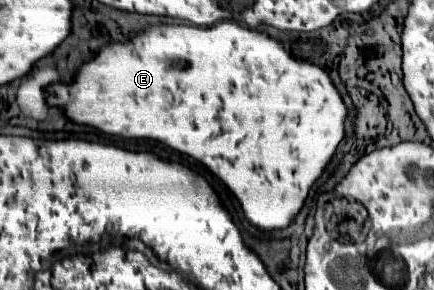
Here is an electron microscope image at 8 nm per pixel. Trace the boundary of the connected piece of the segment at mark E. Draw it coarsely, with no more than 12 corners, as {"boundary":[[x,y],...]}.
{"boundary":[[234,22],[160,24],[48,88],[284,228],[342,140],[328,74]]}

